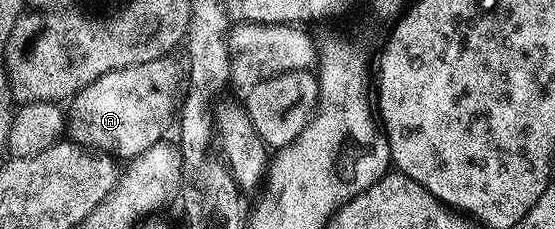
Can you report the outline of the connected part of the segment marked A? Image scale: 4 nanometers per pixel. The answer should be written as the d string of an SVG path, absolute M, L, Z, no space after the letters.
M174 58L145 61L141 65L129 65L125 69L117 69L97 77L87 87L83 87L70 100L69 110L65 115L65 127L70 138L84 147L108 152L123 161L130 161L136 155L145 153L149 145L164 142L167 130L172 130L177 119L177 108L181 103L181 84L185 75L174 63Z

